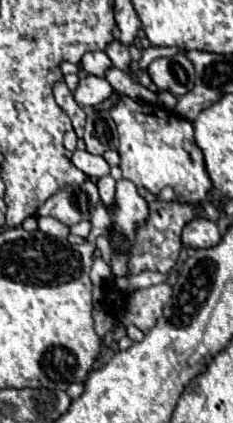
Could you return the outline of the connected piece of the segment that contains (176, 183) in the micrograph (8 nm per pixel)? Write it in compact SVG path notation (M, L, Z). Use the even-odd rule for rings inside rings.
M124 97L112 105L108 113L118 127L120 169L126 179L154 195L158 195L164 187L172 187L180 201L202 203L206 199L212 179L206 171L204 155L194 141L194 131L186 131L178 117L162 111L160 107L142 105L130 97Z

